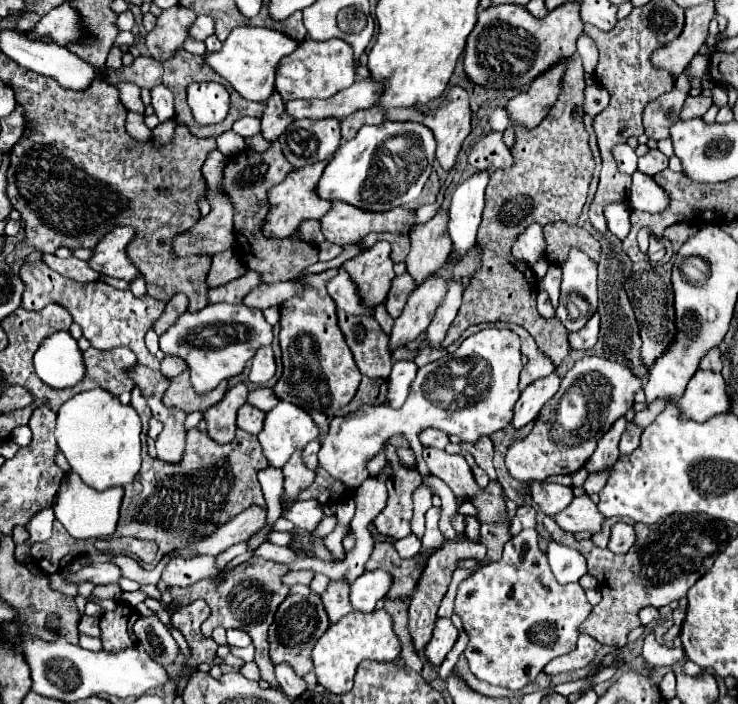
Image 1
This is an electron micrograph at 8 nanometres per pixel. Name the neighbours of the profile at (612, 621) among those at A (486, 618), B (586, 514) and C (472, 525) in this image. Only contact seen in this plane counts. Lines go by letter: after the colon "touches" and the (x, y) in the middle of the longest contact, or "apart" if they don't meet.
A: touches (585, 620)
B: touches (560, 527)
C: apart

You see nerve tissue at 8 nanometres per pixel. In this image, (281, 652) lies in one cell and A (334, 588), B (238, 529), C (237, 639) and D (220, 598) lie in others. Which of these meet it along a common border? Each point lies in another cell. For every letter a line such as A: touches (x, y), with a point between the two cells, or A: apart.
A: touches (325, 609)
B: apart
C: apart
D: touches (268, 631)

